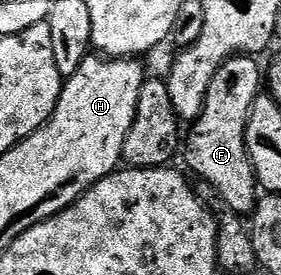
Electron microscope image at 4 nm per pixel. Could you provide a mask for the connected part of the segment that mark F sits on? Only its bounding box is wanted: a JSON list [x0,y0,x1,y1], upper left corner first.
[181,55,263,215]

